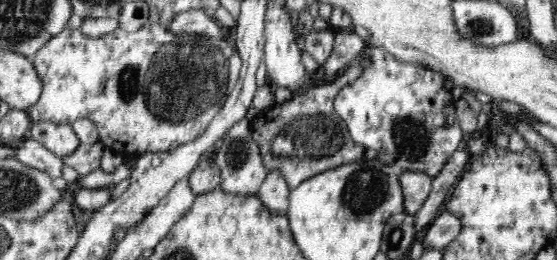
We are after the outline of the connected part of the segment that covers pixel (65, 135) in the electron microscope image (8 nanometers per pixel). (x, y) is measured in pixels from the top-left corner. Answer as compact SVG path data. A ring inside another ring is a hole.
M39 121L31 125L28 137L61 158L73 155L80 145L72 125Z

